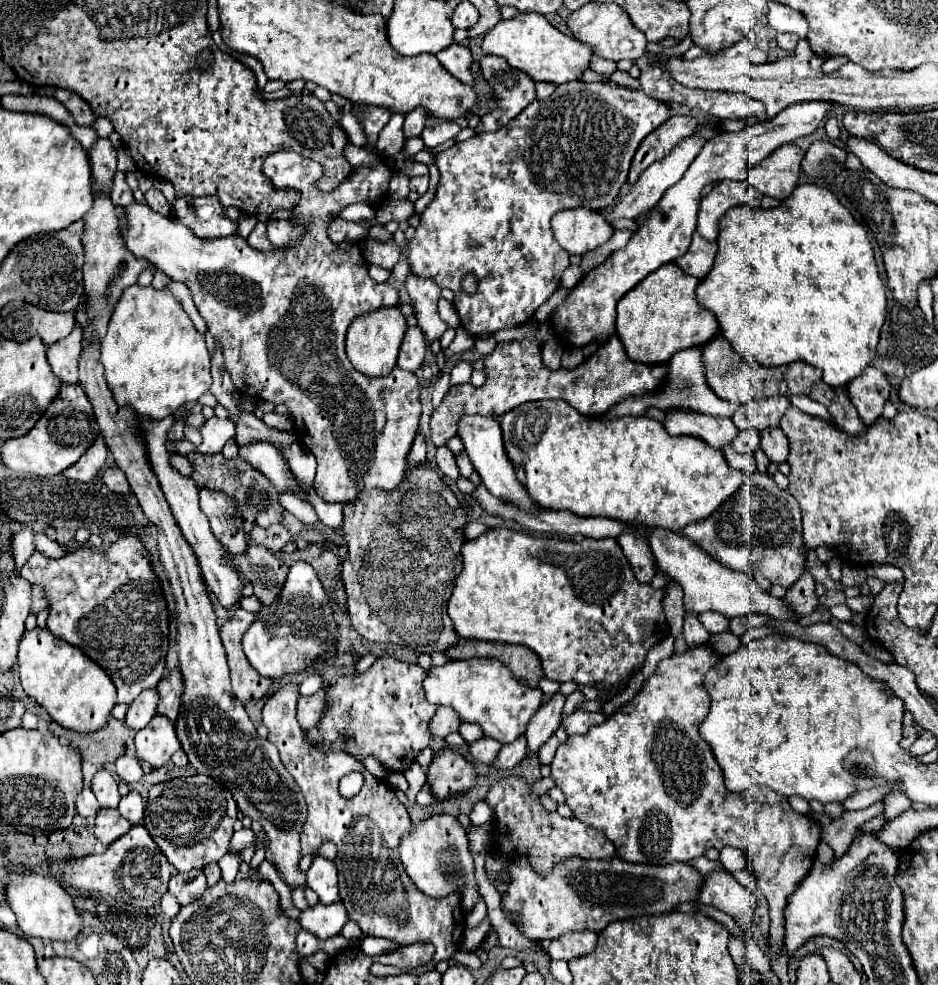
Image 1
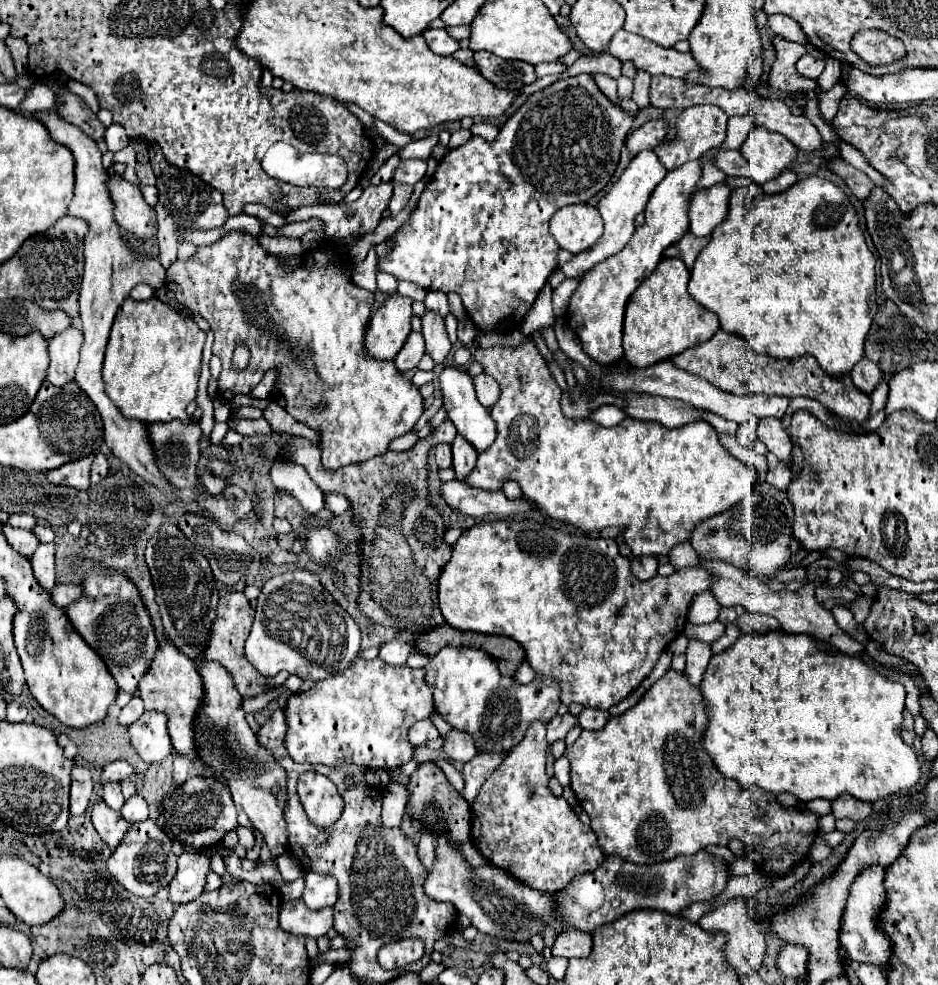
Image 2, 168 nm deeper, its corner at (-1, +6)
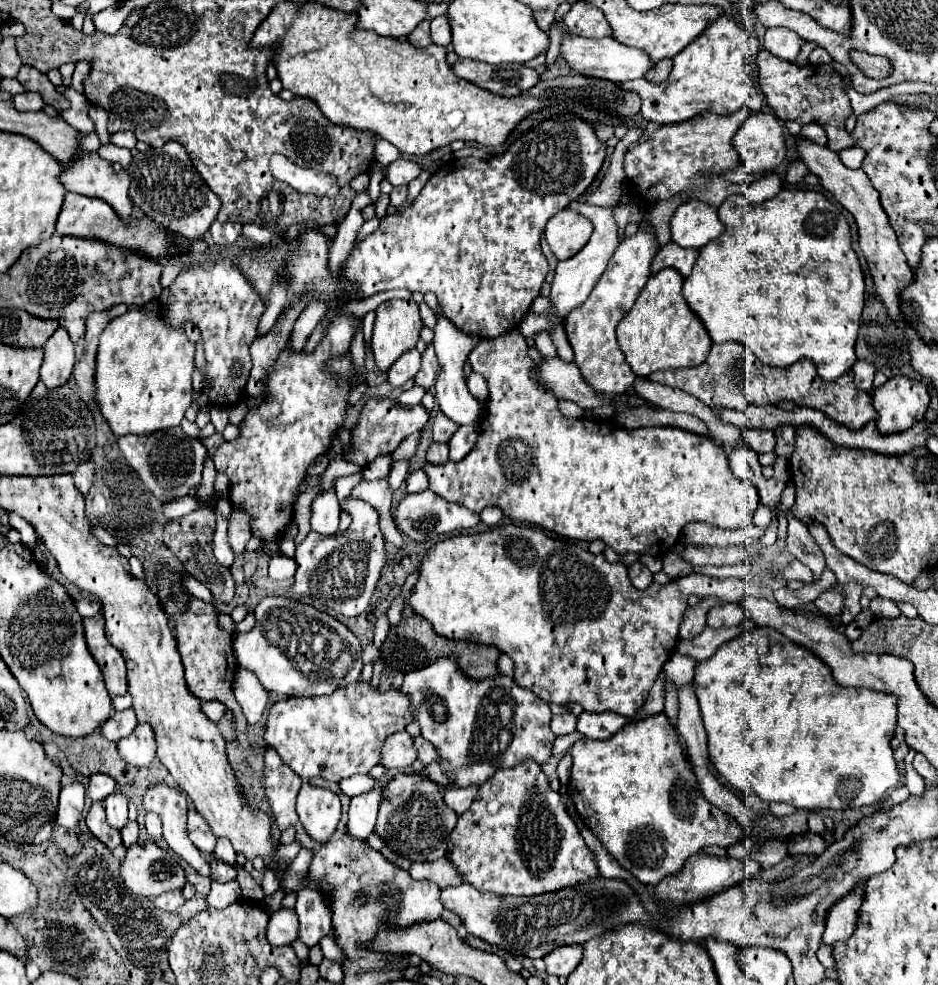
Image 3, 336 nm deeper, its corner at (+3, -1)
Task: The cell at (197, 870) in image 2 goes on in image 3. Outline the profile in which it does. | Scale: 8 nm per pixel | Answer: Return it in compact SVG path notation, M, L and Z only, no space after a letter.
M181 889L161 893L161 895L155 899L155 907L159 907L161 911L177 911L183 903L185 903L185 897L183 897L183 891L181 891Z

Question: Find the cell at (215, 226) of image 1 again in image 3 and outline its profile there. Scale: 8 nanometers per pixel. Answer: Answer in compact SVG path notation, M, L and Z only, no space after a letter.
M169 141L161 149L135 153L127 173L131 177L129 195L135 207L139 207L155 223L189 241L203 239L209 233L209 227L217 219L221 201L199 177L199 173L187 159L187 151L179 143Z

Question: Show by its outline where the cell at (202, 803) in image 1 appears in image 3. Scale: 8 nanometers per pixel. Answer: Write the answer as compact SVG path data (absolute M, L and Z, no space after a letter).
M189 807L187 811L187 831L189 831L189 839L201 853L211 853L215 849L217 837L213 835L205 817L199 815L195 807Z

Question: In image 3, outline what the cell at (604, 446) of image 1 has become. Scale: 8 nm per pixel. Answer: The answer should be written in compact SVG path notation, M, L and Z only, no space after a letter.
M517 329L493 339L481 339L471 351L469 363L475 373L481 373L487 379L489 403L481 423L479 441L461 463L425 463L423 467L429 477L429 489L443 499L461 503L473 513L497 505L511 519L539 525L569 539L603 539L619 555L665 555L677 543L679 531L693 521L703 521L719 529L739 529L753 523L759 503L757 487L733 475L725 451L707 435L677 427L623 429L583 417L563 417L557 409L553 391L545 391L545 387L533 381L537 367L529 357L525 337Z

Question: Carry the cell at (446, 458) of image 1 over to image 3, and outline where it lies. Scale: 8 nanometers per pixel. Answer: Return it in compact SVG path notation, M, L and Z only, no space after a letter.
M431 443L429 451L427 451L427 463L431 465L443 465L449 461L449 451L445 443Z

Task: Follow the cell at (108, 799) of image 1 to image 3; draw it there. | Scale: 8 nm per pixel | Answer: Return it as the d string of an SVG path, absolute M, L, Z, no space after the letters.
M119 791L111 793L105 801L103 801L105 809L107 809L107 821L115 827L121 829L127 823L127 797L121 795Z

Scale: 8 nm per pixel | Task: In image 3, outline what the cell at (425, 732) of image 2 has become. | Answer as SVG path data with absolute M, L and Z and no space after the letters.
M407 731L391 735L385 741L381 757L383 757L381 765L385 769L403 769L403 767L411 765L417 759L417 749L413 745L413 737Z

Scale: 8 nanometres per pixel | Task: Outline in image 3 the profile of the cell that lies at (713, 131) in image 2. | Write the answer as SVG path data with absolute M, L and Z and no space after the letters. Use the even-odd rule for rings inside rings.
M747 107L739 109L735 115L721 117L713 115L713 111L703 111L703 115L695 115L693 119L661 125L647 141L637 143L625 155L625 175L631 185L637 187L637 193L645 201L663 201L679 191L693 191L691 199L701 199L719 207L727 197L743 193L741 185L729 183L721 179L721 171L737 169L741 159L737 159L737 151L733 151L733 135L737 127L741 127L741 119L747 119L751 111ZM699 171L711 171L711 179L699 177Z

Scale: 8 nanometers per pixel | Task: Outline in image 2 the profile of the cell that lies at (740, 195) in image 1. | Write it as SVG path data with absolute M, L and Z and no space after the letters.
M715 184L693 194L689 204L689 232L693 236L711 236L727 214L731 190L727 184Z

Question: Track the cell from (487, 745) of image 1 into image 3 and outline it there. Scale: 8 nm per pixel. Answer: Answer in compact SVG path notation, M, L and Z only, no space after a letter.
M415 737L415 747L417 747L417 757L425 763L425 765L429 765L429 763L435 763L437 759L439 759L439 753L437 753L437 747L433 745L433 743L429 743L429 741L425 741L425 739L421 739L421 737Z

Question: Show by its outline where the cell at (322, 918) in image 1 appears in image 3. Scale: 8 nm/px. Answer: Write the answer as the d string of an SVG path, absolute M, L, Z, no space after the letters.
M279 909L271 915L267 927L267 939L273 945L289 945L299 935L299 921L293 909Z

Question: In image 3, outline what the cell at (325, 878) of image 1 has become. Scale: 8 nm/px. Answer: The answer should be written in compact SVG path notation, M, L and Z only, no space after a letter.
M301 887L297 891L295 911L301 923L299 939L307 947L317 945L325 935L331 933L331 909L327 907L327 901L319 889Z

